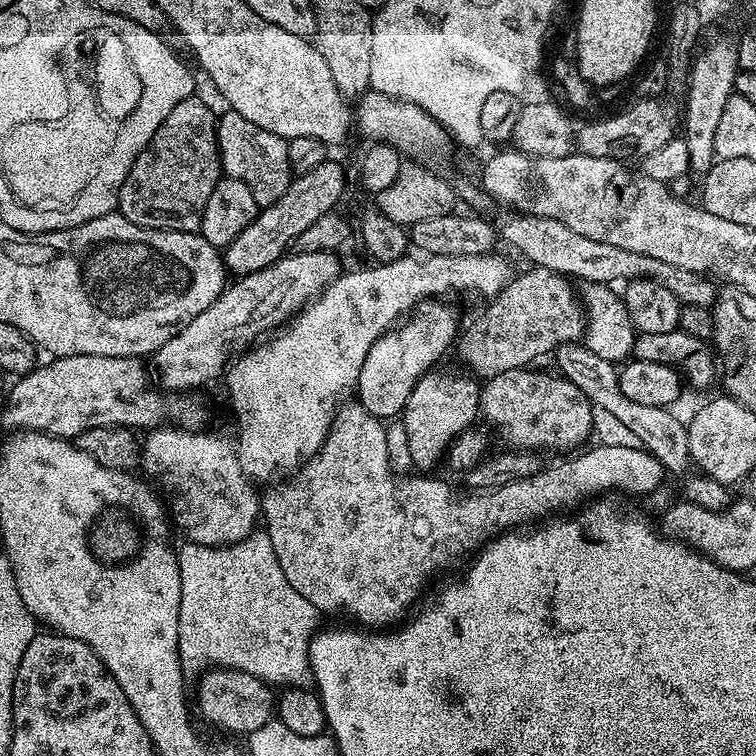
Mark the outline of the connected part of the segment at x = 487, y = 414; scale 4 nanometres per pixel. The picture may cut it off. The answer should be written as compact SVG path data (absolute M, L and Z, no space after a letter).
M532 366L520 367L512 370L506 370L502 374L498 374L496 377L490 377L483 381L480 390L480 416L483 419L488 419L494 427L500 431L500 436L505 440L505 445L511 446L516 450L545 450L544 448L572 448L568 450L576 450L581 447L580 443L583 442L587 436L593 435L592 431L592 410L594 405L586 398L586 394L582 394L582 390L578 390L578 386L574 386L574 382L570 382L565 376L559 374L553 374L548 370L537 370Z

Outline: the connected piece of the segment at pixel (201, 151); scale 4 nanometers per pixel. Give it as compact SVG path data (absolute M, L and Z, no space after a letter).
M199 98L183 100L166 114L166 122L158 126L154 138L138 154L134 166L126 169L118 194L118 211L134 226L143 228L162 228L170 232L199 232L202 222L202 210L206 210L214 186L222 178L220 166L220 151L216 141L216 122L218 116L208 104L203 104Z

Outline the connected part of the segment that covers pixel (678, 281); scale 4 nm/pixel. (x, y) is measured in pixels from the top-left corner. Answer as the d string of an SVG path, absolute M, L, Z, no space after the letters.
M508 214L508 217L498 224L498 236L514 251L521 252L529 260L529 265L560 273L567 278L577 276L577 281L580 282L612 286L617 283L615 280L627 282L647 278L664 284L680 299L681 305L693 304L711 309L717 301L718 288L711 284L713 281L707 275L675 268L670 266L670 262L658 262L658 258L650 258L646 254L627 252L622 250L622 246L610 246L610 242L594 242L594 238L586 238L586 234L570 230L570 226L554 218Z

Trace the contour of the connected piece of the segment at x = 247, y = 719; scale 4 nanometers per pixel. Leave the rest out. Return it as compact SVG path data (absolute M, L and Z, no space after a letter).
M213 667L199 677L196 688L196 704L200 712L212 724L228 732L250 734L266 722L274 712L274 692L265 681L238 669Z

